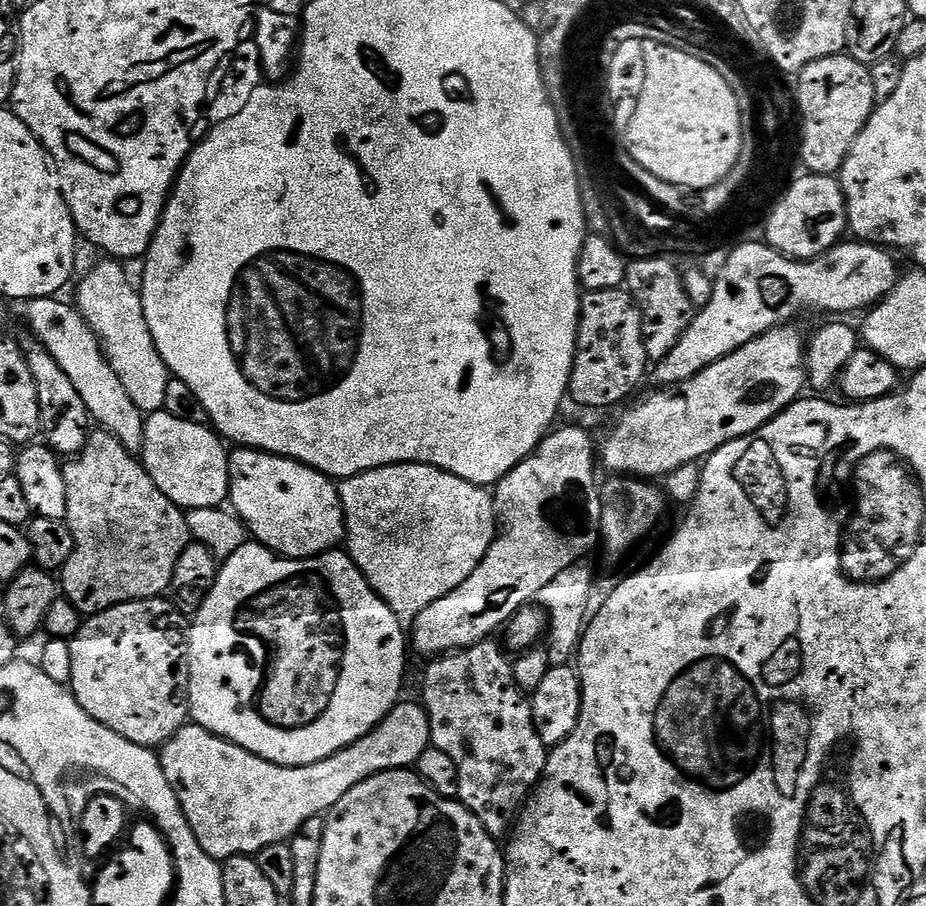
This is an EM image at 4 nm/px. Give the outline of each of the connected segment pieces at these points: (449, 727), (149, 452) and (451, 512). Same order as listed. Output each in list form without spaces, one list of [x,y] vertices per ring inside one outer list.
[[[491,639],[481,640],[468,648],[460,648],[457,652],[435,657],[429,663],[432,665],[424,676],[422,706],[428,712],[431,747],[450,754],[450,758],[454,758],[454,766],[458,766],[460,803],[469,808],[478,818],[478,822],[482,822],[484,829],[500,842],[513,831],[520,809],[542,778],[550,749],[538,736],[532,701],[529,693],[518,686],[509,653],[501,645],[500,649],[492,643]]]
[[[168,411],[153,412],[145,419],[144,469],[158,490],[162,490],[162,494],[166,494],[166,498],[170,498],[170,502],[179,508],[221,507],[228,500],[228,452],[225,441],[207,423],[195,424]]]
[[[391,464],[341,480],[338,487],[344,507],[346,551],[368,579],[368,585],[398,614],[421,612],[430,602],[438,602],[438,598],[462,586],[496,541],[498,517],[493,493],[441,468]]]

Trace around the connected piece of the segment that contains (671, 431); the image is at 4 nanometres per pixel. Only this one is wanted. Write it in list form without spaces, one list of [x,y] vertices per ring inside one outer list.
[[[796,326],[772,328],[766,334],[746,342],[734,354],[714,362],[702,370],[690,382],[671,390],[653,391],[653,396],[645,398],[633,408],[625,407],[616,425],[608,432],[602,444],[602,464],[609,468],[609,473],[623,474],[628,478],[665,478],[680,466],[703,461],[717,452],[724,444],[749,436],[757,432],[763,424],[780,415],[785,408],[801,399],[806,388],[806,340]]]

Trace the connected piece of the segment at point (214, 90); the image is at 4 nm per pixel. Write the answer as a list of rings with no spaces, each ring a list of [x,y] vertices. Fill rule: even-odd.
[[[244,25],[244,38],[236,38],[231,43],[231,48],[224,52],[209,72],[208,80],[205,80],[204,96],[200,101],[200,132],[196,132],[196,144],[202,148],[202,144],[210,146],[213,143],[213,135],[219,129],[225,129],[229,120],[241,117],[247,112],[244,108],[246,98],[254,98],[256,92],[256,26]]]

